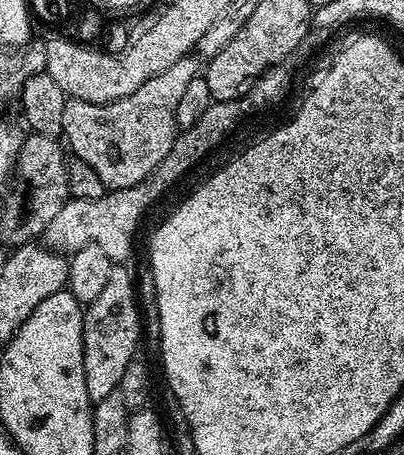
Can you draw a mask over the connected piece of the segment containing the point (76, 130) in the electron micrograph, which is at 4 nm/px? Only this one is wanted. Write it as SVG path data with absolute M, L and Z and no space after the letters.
M188 57L177 61L177 65L169 65L165 73L149 77L149 81L145 81L141 89L129 93L129 97L112 103L68 98L63 110L63 135L70 154L87 162L97 177L101 177L104 188L132 187L145 181L145 177L165 161L165 153L173 149L177 134L177 101L181 101L189 81L193 81L200 71L200 60Z

